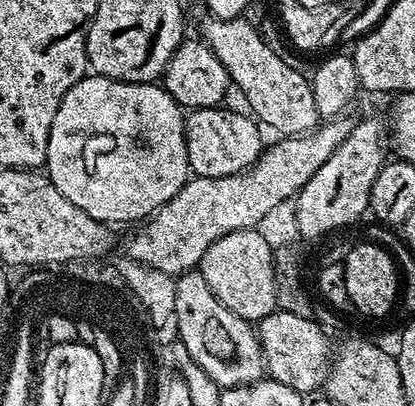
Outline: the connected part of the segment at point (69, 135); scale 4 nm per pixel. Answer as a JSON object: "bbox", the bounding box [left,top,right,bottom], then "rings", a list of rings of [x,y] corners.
{"bbox":[45,74,191,225],"rings":[[[87,74],[64,93],[64,101],[60,101],[56,117],[52,117],[45,174],[50,176],[52,185],[56,185],[72,205],[80,205],[88,217],[107,225],[137,224],[176,197],[191,178],[185,123],[183,108],[157,82],[125,83],[103,75]]]}

